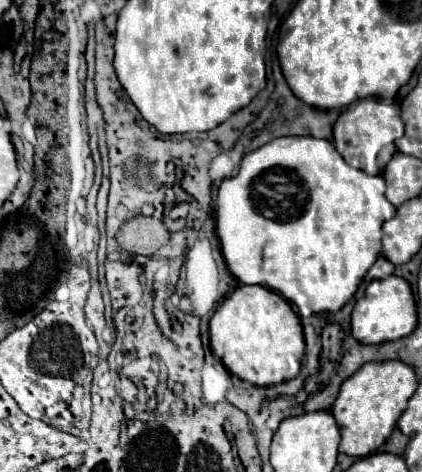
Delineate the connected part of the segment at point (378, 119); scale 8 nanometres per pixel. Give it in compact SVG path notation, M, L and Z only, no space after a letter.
M373 98L359 100L357 104L349 106L333 126L333 144L339 154L349 160L359 162L359 170L367 174L383 174L385 164L395 154L395 140L403 136L403 122L399 116L397 104L383 104L373 102Z

